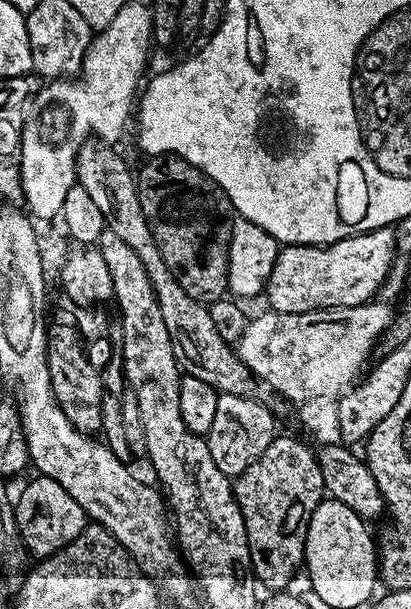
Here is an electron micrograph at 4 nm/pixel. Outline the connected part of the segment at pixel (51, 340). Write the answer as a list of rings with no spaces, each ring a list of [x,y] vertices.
[[[64,302],[57,309],[52,309],[51,323],[47,328],[47,351],[49,353],[49,373],[51,374],[51,386],[53,387],[53,397],[57,400],[57,405],[63,410],[63,414],[67,416],[67,422],[71,422],[71,426],[75,426],[77,432],[82,432],[84,436],[93,436],[101,432],[101,403],[103,402],[104,386],[102,384],[102,376],[105,372],[105,367],[110,358],[110,337],[101,333],[101,328],[97,325],[97,320],[92,316],[88,307],[72,302]]]

